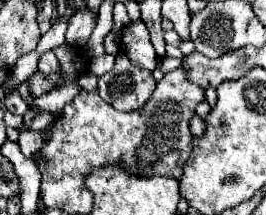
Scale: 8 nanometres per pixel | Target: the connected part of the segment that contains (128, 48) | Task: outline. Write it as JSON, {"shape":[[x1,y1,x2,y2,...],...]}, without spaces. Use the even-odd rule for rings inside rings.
{"shape":[[142,20,128,22,122,28,122,38,120,38,120,52,126,54,132,64,146,68,154,72,158,64,158,56,154,52,154,46,150,42,150,32,146,32,146,24]]}

